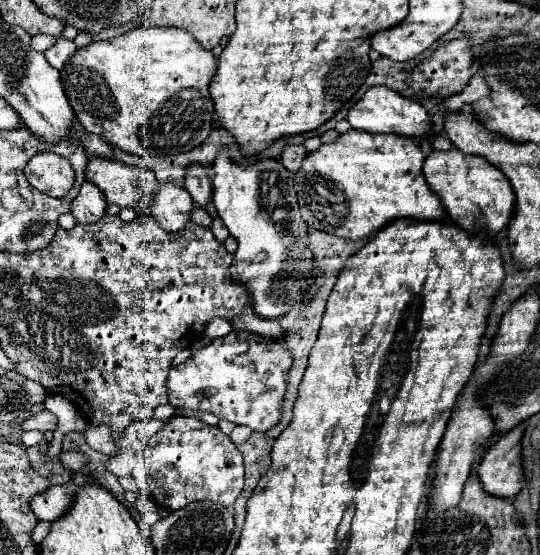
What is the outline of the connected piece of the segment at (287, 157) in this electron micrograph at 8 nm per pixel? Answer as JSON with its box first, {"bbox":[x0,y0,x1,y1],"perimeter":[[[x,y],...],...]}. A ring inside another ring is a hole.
{"bbox":[280,145,306,171],"perimeter":[[[286,145],[284,149],[282,149],[282,153],[280,153],[280,163],[288,169],[288,171],[294,171],[294,169],[298,169],[300,167],[300,161],[302,161],[302,157],[304,157],[304,153],[306,153],[306,149],[302,147],[302,145]]]}

